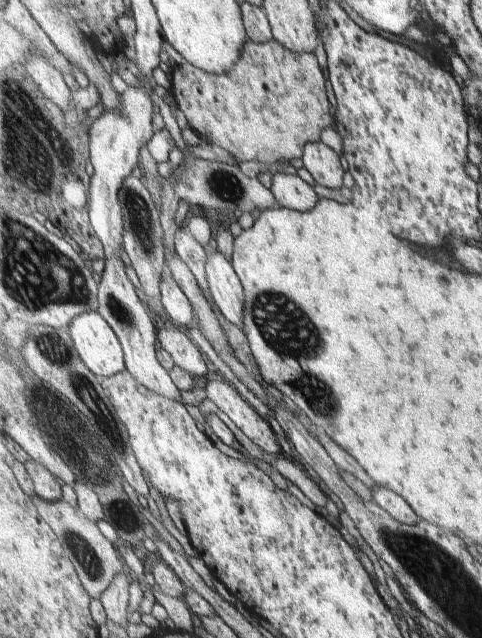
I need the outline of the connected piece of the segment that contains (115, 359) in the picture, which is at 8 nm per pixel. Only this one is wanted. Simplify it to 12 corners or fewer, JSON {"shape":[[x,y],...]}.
{"shape":[[98,311],[69,330],[101,380],[127,370],[120,339]]}

